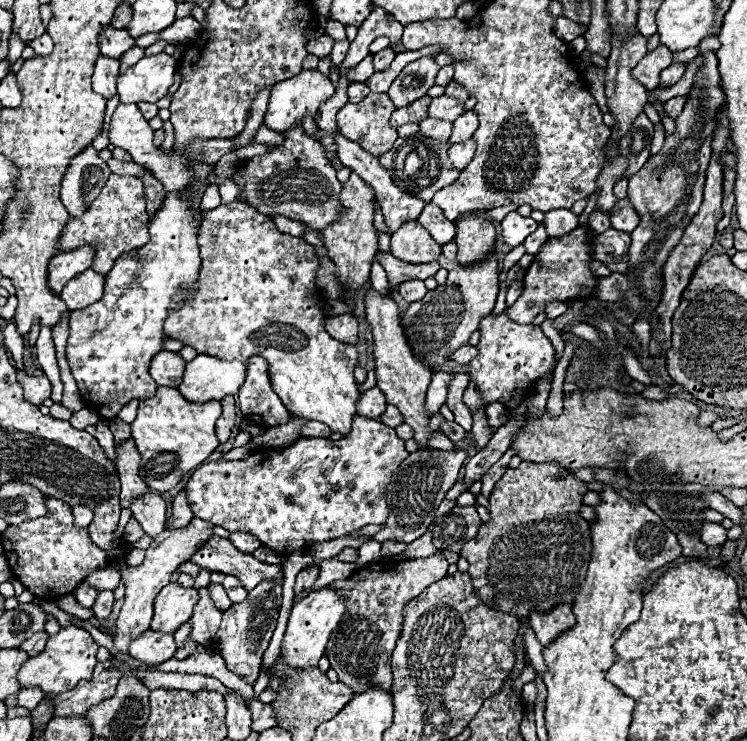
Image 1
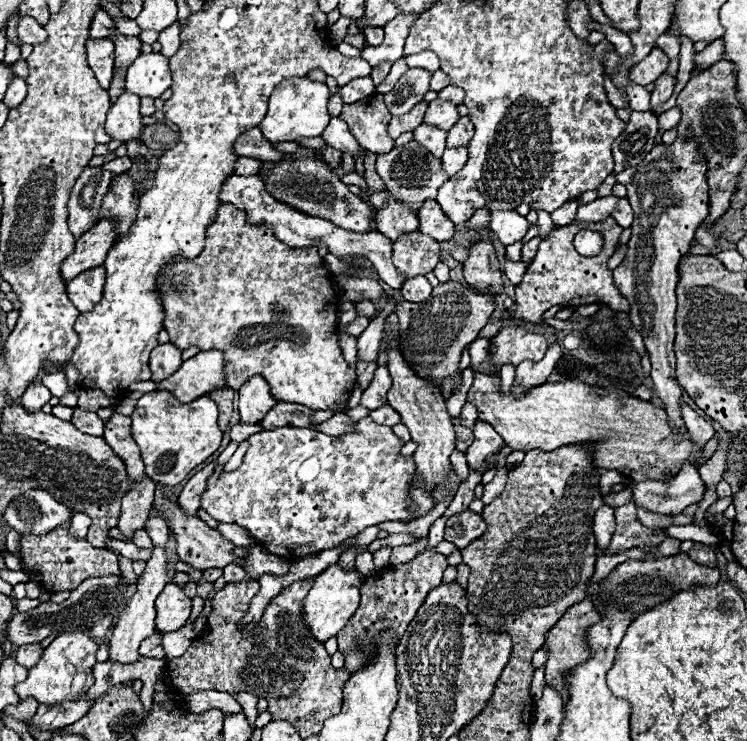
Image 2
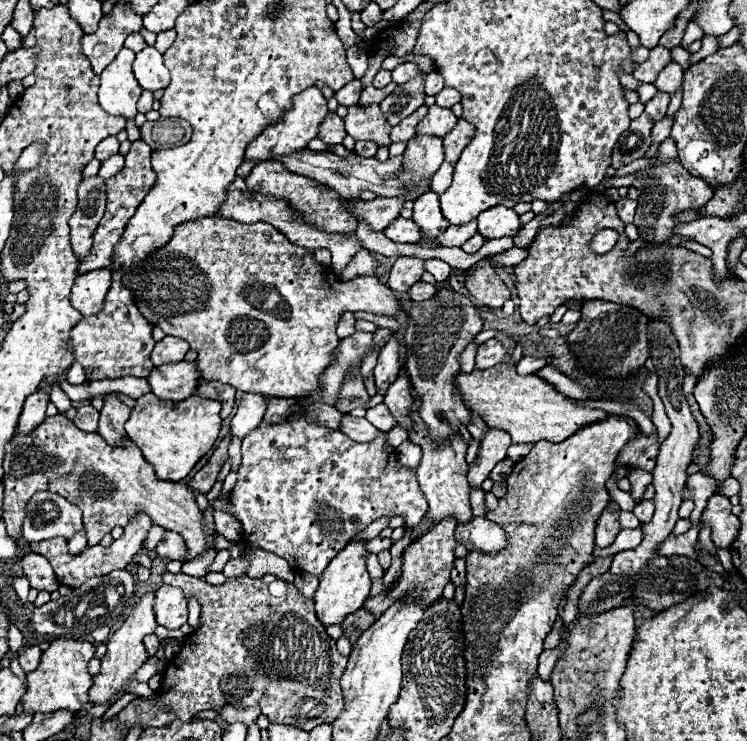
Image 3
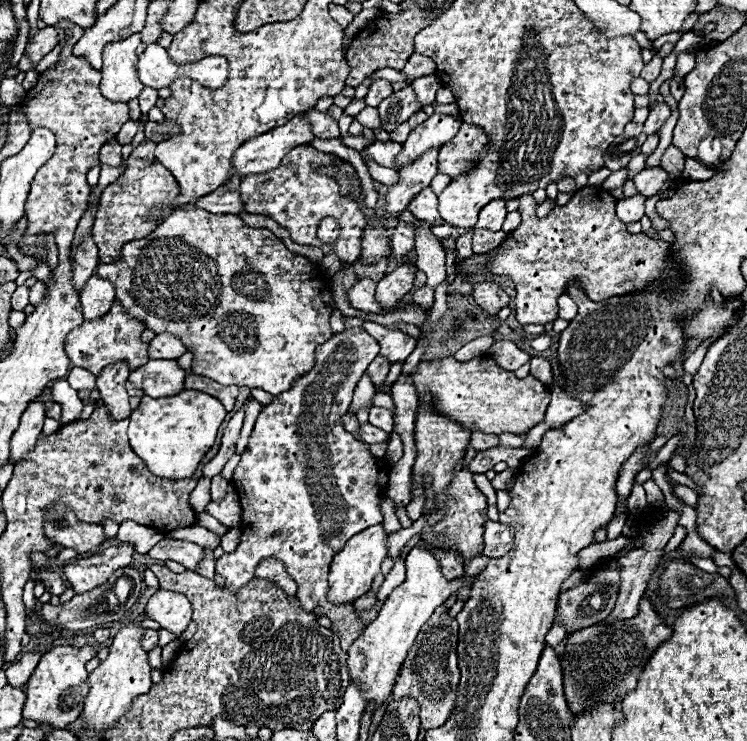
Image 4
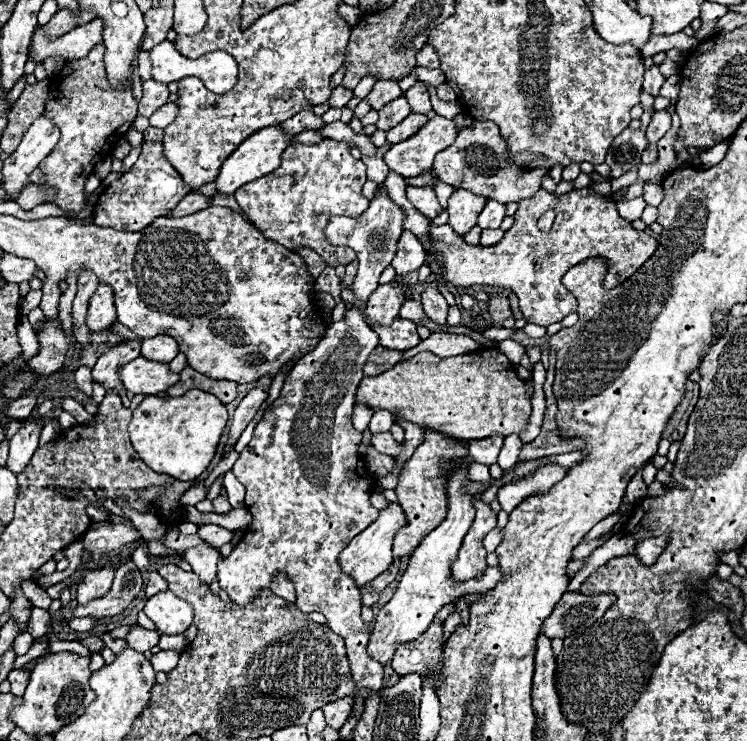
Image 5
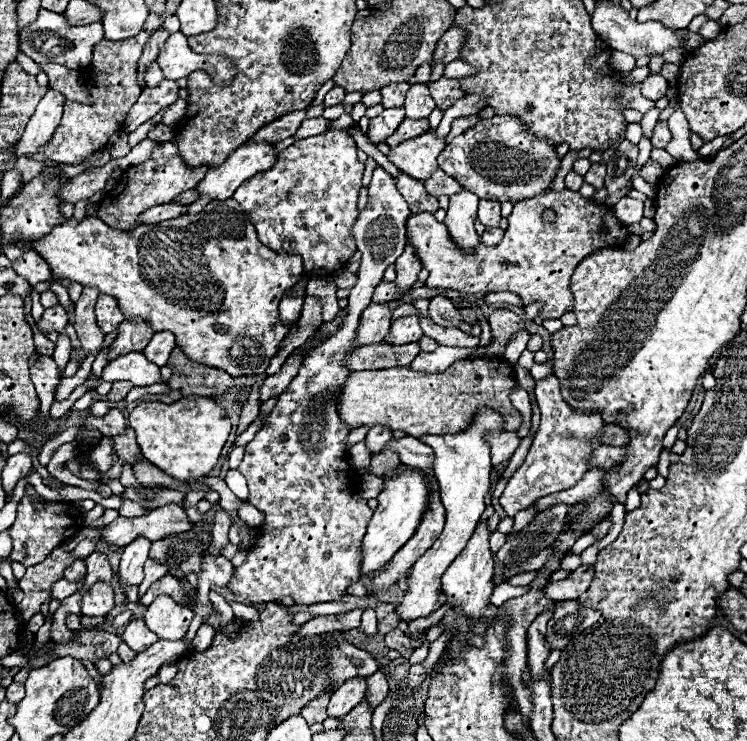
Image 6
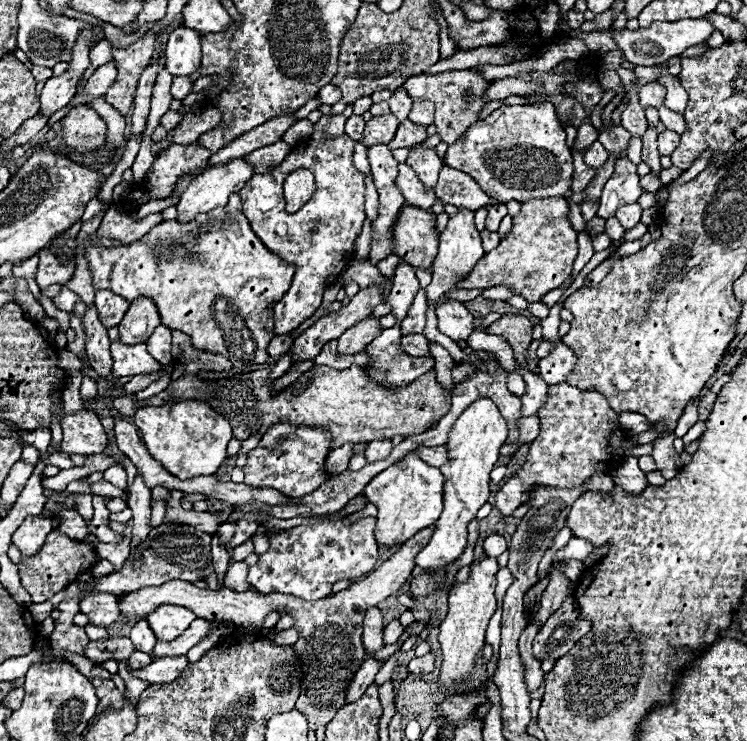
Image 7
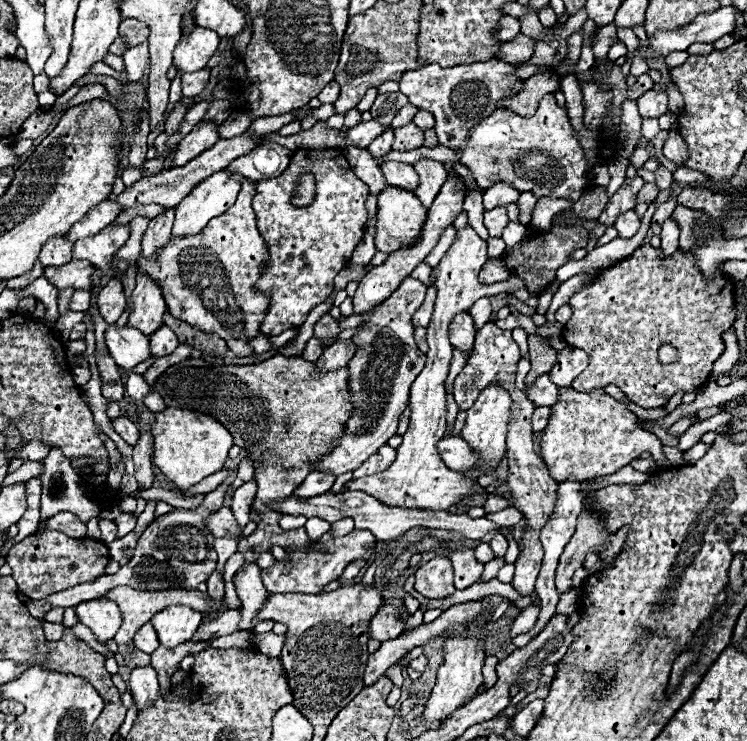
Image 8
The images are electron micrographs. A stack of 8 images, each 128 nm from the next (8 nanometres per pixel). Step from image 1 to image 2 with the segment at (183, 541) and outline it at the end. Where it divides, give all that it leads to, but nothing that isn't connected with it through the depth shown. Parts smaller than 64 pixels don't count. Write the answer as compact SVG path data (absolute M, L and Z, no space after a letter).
M156 546L152 550L152 558L148 560L148 566L146 566L144 574L138 578L138 590L136 590L136 594L132 596L132 600L128 602L122 618L118 620L118 624L112 630L110 650L108 650L110 652L110 658L108 658L110 662L132 664L132 662L140 660L140 654L138 654L140 642L156 632L156 624L154 624L154 618L156 618L154 600L158 598L158 594L164 588L164 584L166 584L166 554L164 554L164 548Z

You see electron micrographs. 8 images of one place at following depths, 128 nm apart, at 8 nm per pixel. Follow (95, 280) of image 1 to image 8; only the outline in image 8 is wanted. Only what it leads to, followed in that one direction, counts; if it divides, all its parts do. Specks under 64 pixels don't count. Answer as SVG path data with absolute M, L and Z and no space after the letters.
M110 280L110 282L102 288L102 292L100 292L100 296L98 296L98 310L100 310L102 318L104 318L108 324L116 322L116 320L120 318L124 306L126 306L126 298L124 298L122 284L120 284L118 280Z

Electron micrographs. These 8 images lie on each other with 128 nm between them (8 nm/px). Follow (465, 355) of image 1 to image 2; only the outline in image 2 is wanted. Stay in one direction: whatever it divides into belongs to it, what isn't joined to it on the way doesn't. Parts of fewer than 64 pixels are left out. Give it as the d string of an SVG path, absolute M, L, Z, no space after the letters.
M478 338L472 342L470 346L470 356L472 356L472 362L474 366L482 364L484 360L490 358L490 338Z

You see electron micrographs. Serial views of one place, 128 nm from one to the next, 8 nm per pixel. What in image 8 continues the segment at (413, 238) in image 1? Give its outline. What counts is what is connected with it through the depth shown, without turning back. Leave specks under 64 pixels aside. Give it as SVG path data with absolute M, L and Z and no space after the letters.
M336 340L332 346L328 346L322 356L314 362L314 368L316 372L320 374L326 374L326 372L334 372L334 370L340 370L344 368L352 354L354 354L354 344L350 340Z

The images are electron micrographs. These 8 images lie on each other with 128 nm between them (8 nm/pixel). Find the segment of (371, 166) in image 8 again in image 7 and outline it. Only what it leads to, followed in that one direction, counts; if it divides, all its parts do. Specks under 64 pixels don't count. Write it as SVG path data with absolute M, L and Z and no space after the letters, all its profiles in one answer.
M356 142L354 154L352 154L352 162L354 162L358 172L362 172L364 176L372 176L372 170L370 170L370 164L368 164L368 148L364 144Z

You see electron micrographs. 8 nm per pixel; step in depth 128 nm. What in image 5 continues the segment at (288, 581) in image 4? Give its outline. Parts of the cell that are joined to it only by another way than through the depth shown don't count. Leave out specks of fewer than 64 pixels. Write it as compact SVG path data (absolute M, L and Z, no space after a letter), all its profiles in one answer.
M278 576L276 582L272 582L272 592L290 603L294 603L296 600L294 586L284 576Z

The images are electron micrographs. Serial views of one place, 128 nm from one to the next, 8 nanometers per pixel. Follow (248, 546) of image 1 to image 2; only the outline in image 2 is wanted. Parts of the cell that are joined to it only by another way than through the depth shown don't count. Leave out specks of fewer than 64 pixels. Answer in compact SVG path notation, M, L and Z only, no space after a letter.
M218 522L218 528L216 528L216 530L218 530L224 538L228 538L234 546L240 546L240 548L242 548L242 546L258 544L258 542L256 542L244 528L240 528L238 524L224 524L224 522L220 524L220 522Z

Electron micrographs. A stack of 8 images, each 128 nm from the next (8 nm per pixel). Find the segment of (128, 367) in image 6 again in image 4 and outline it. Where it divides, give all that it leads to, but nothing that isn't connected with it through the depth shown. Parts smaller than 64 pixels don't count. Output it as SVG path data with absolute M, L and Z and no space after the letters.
M150 360L148 364L130 372L128 382L134 388L144 390L146 396L160 398L178 394L184 388L186 372L176 364L176 360Z

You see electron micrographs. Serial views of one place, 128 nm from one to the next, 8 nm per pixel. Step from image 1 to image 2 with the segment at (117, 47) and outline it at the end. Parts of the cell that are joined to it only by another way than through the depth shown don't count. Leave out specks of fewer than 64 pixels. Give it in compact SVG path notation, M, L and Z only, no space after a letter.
M98 8L94 12L94 18L92 18L92 26L90 26L90 38L110 38L110 30L116 28L112 18L108 16L106 10Z

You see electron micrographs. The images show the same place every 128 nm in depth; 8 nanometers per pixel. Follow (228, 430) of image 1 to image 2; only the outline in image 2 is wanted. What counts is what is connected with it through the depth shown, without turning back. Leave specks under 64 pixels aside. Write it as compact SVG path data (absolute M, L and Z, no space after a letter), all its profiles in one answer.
M214 388L206 394L208 398L212 398L218 408L220 408L220 418L218 418L218 424L222 430L226 430L228 422L230 422L230 416L232 416L232 400L234 400L234 390L230 388Z

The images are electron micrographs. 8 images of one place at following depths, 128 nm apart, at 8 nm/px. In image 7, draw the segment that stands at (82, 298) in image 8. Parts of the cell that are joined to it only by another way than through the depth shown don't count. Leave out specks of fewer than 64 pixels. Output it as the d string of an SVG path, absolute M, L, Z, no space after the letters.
M62 288L60 296L56 296L56 298L52 298L52 300L56 302L56 306L58 306L60 310L64 310L64 312L74 312L74 306L76 306L76 302L80 300L80 296L78 296L76 292L68 290L68 288Z

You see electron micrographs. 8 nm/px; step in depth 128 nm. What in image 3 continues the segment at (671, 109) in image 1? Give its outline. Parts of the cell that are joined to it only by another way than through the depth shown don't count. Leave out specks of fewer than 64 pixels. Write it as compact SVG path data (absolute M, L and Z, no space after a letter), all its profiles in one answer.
M662 118L660 122L654 124L652 128L652 144L660 144L670 136L670 128L672 128L672 118Z

